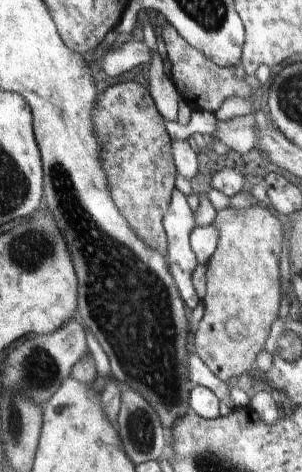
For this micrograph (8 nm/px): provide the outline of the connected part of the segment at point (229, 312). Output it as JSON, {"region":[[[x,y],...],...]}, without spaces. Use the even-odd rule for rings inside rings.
{"region":[[[256,205],[246,211],[236,213],[234,209],[224,209],[218,211],[214,217],[214,227],[218,229],[218,247],[208,259],[206,265],[206,295],[202,299],[204,303],[204,315],[198,323],[198,331],[192,335],[192,349],[194,353],[202,359],[202,363],[210,369],[214,377],[224,381],[228,385],[230,377],[240,377],[242,373],[248,373],[254,365],[254,357],[258,351],[262,351],[262,345],[266,343],[270,335],[272,323],[278,319],[278,299],[282,295],[280,291],[280,277],[278,277],[278,259],[280,259],[280,249],[282,249],[282,225],[286,221],[278,221],[272,217],[266,207]],[[228,317],[238,317],[244,327],[248,329],[248,337],[242,341],[232,341],[224,333],[224,321]]]}

